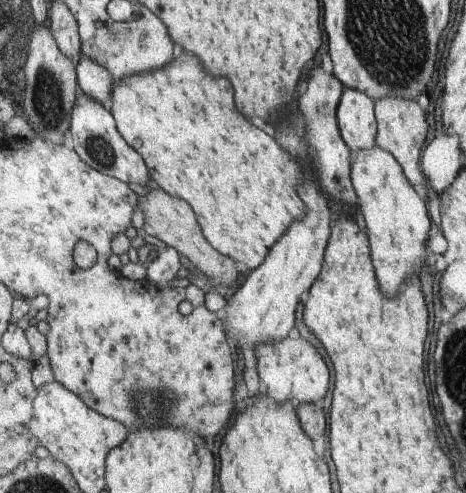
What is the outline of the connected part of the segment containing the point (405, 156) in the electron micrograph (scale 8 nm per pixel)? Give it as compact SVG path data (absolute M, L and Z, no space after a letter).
M382 97L375 102L375 115L378 128L376 129L376 144L385 151L393 154L397 162L403 167L403 173L408 178L412 186L424 188L426 181L420 166L418 166L418 158L420 158L420 148L426 140L426 132L428 126L424 122L424 114L420 110L420 106L416 104L416 100L405 99L400 97Z

